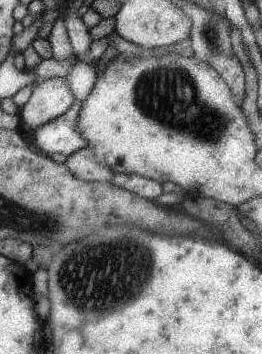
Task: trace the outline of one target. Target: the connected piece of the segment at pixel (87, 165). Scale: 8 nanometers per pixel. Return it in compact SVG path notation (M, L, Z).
M84 147L67 156L65 165L68 167L68 170L72 171L72 174L76 175L77 179L84 182L98 181L105 183L112 180L115 175L108 166L102 166L96 160L90 147Z

